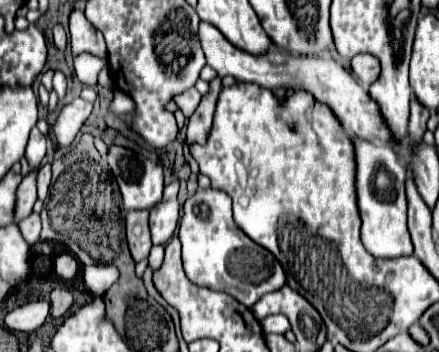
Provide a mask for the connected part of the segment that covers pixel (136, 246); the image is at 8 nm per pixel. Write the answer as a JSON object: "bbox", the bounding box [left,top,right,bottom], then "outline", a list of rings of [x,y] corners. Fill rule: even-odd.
{"bbox":[125,210,151,262],"outline":[[[133,210],[125,218],[127,222],[127,244],[135,262],[149,256],[151,236],[149,236],[149,210]]]}

